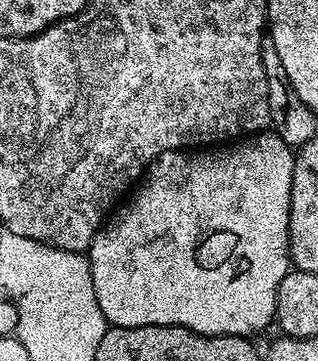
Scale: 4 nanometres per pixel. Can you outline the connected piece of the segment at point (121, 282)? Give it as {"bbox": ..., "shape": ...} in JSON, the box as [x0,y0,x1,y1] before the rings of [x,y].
{"bbox":[86,130,295,337],"shape":[[[271,130],[241,138],[231,145],[217,146],[215,149],[163,151],[157,159],[152,160],[135,188],[136,196],[124,208],[119,208],[121,211],[117,219],[109,218],[101,226],[100,232],[96,234],[86,252],[86,258],[92,264],[94,293],[109,324],[114,327],[185,327],[199,335],[245,337],[255,336],[255,331],[262,330],[267,323],[271,324],[276,317],[278,285],[282,285],[282,277],[286,277],[290,270],[288,226],[290,185],[294,177],[295,160],[293,148],[288,147],[286,141],[282,141],[282,137],[278,137]]]}

